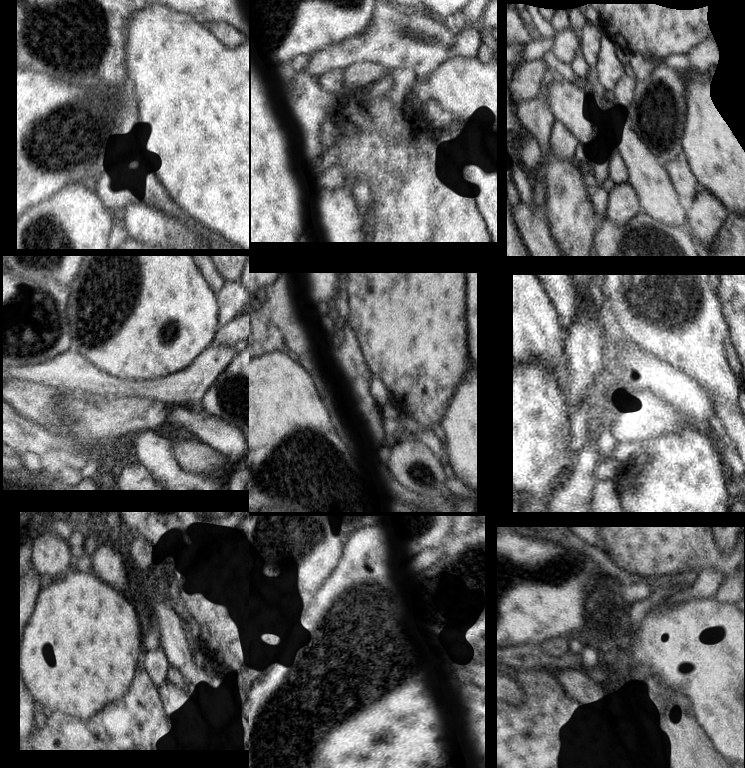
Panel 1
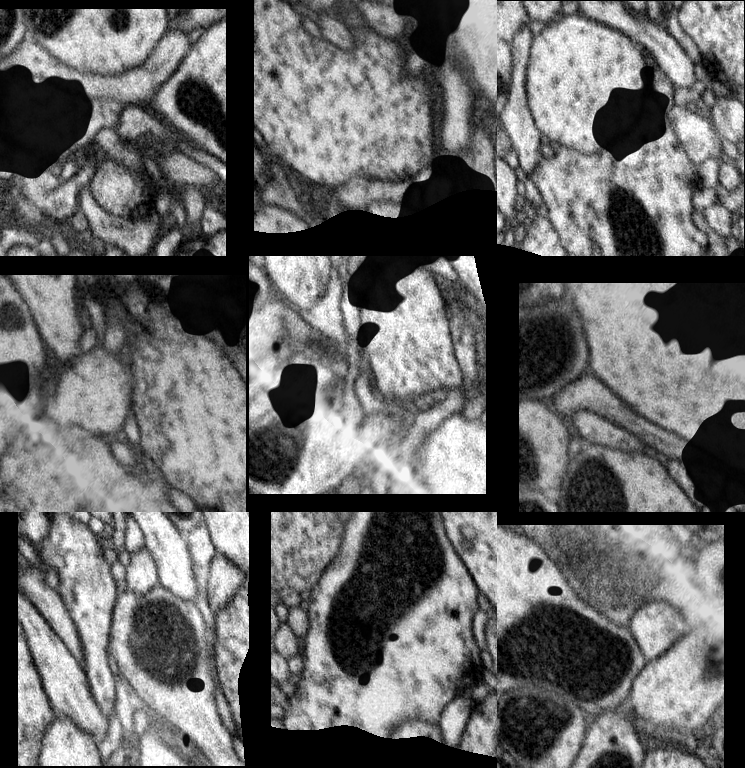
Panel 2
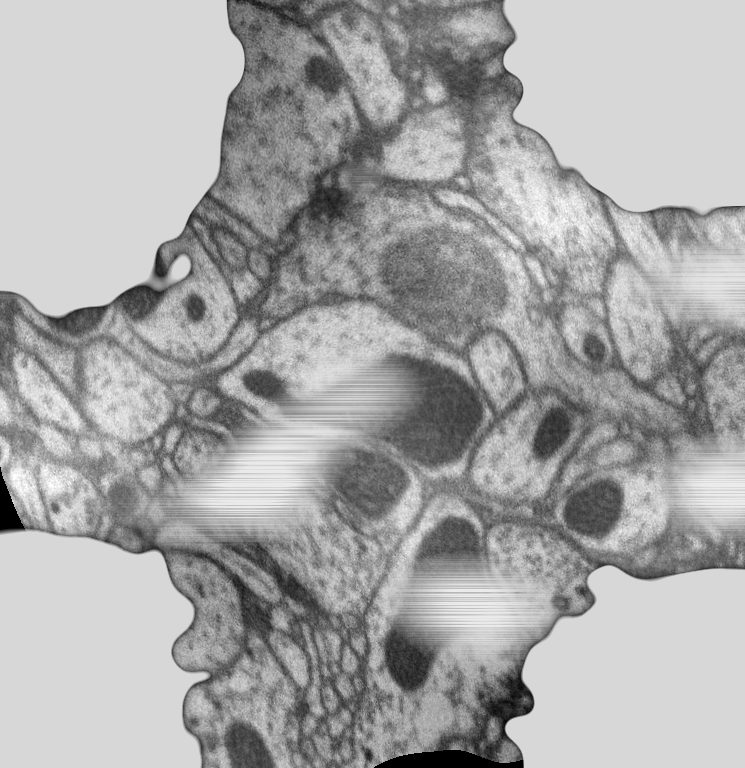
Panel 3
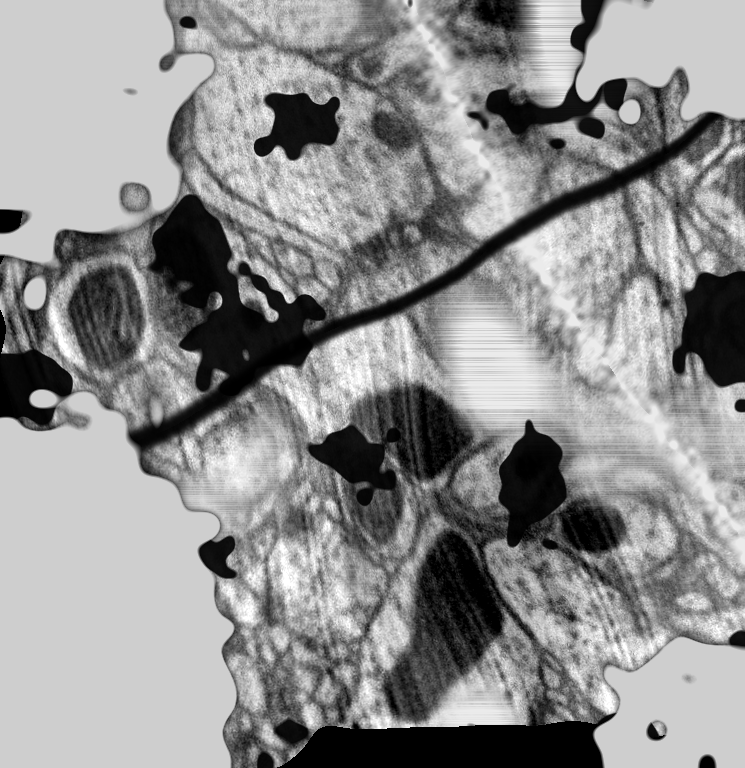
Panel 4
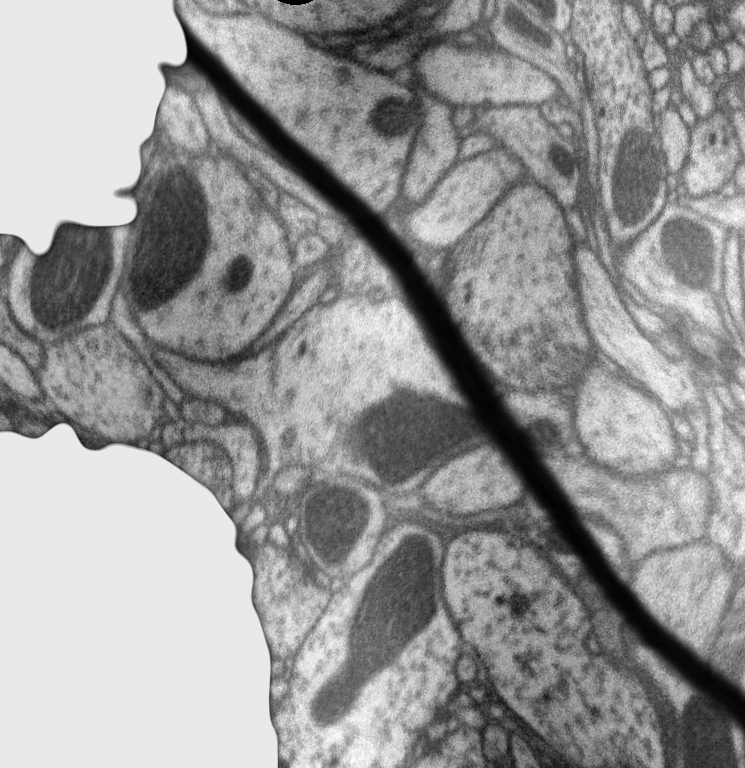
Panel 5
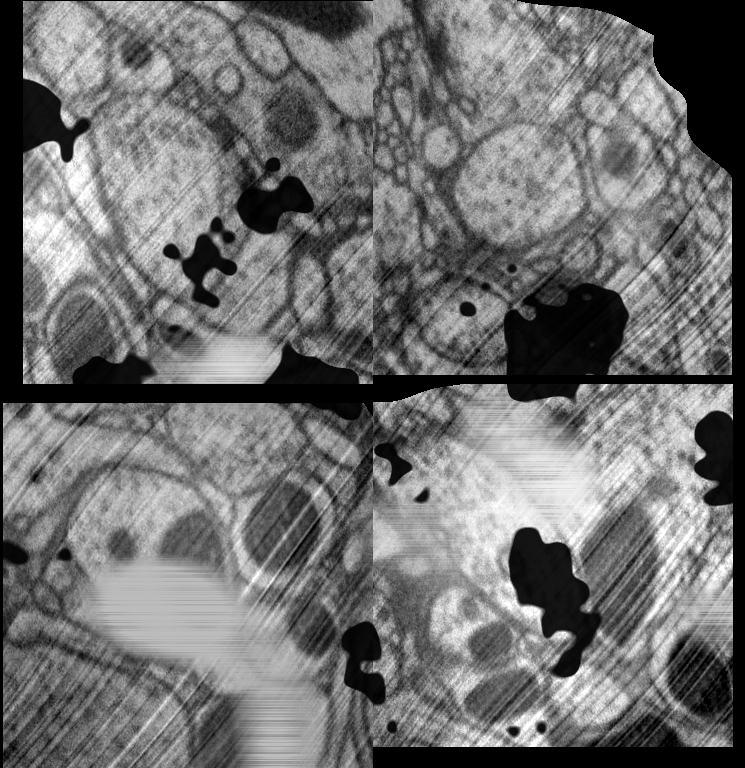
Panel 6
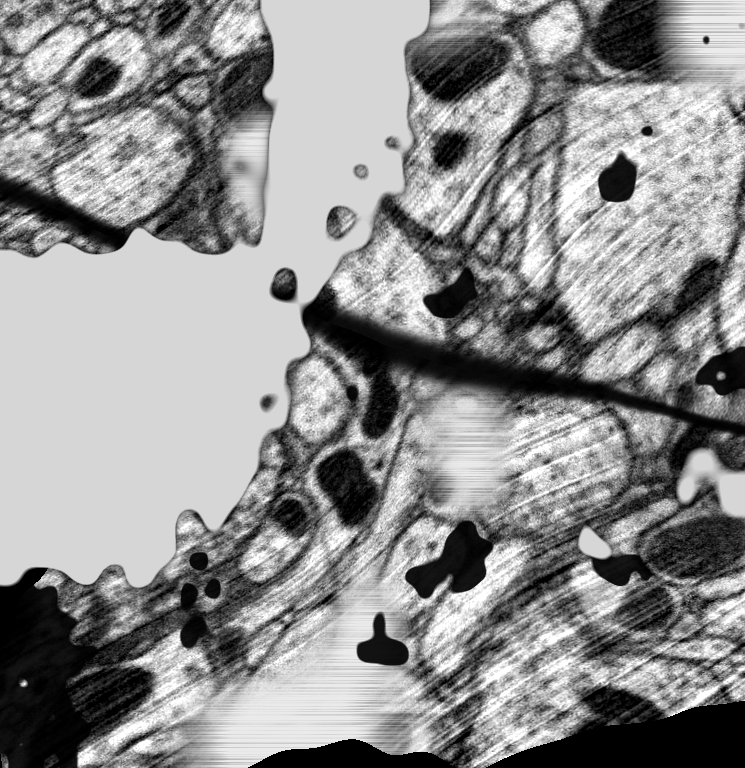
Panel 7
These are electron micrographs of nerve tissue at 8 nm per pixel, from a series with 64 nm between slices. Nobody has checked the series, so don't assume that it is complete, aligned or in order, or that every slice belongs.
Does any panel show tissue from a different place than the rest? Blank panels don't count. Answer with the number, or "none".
none

